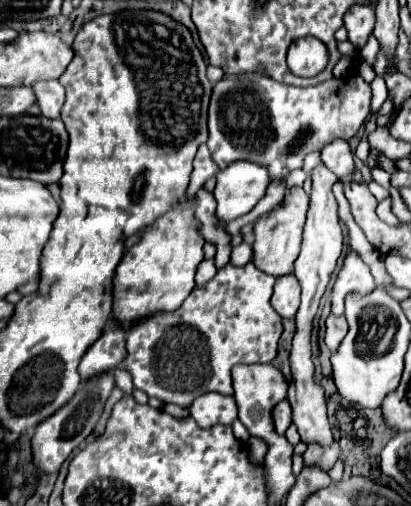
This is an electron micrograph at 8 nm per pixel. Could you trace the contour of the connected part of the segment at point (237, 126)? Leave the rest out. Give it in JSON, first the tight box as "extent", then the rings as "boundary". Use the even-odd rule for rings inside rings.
{"extent":[208,73,370,179],"boundary":[[[356,73],[350,75],[350,87],[340,87],[340,83],[340,79],[330,79],[316,87],[292,87],[262,75],[252,75],[252,79],[224,77],[214,85],[210,99],[208,149],[212,159],[220,169],[240,159],[252,159],[270,167],[272,179],[286,177],[288,171],[302,167],[306,153],[336,137],[350,139],[362,127],[370,111],[370,85]]]}

